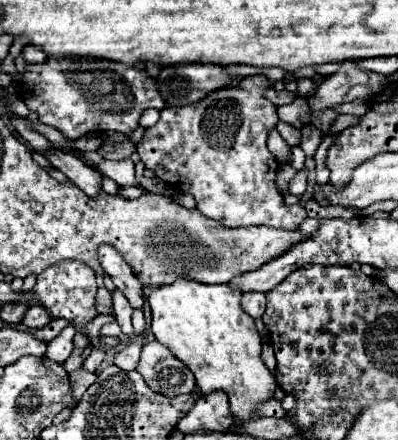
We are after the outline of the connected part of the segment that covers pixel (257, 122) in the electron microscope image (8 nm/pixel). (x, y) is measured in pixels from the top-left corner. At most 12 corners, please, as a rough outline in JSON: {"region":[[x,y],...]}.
{"region":[[267,77],[167,107],[137,153],[225,227],[299,229]]}

